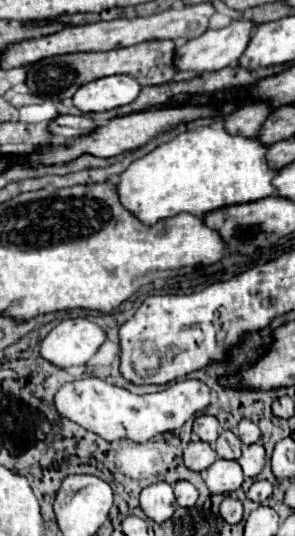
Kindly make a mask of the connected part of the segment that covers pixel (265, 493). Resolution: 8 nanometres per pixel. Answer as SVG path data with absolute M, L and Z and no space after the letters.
M254 481L246 495L248 495L248 499L252 499L256 503L262 503L266 497L270 497L270 493L272 493L272 483L270 481Z

